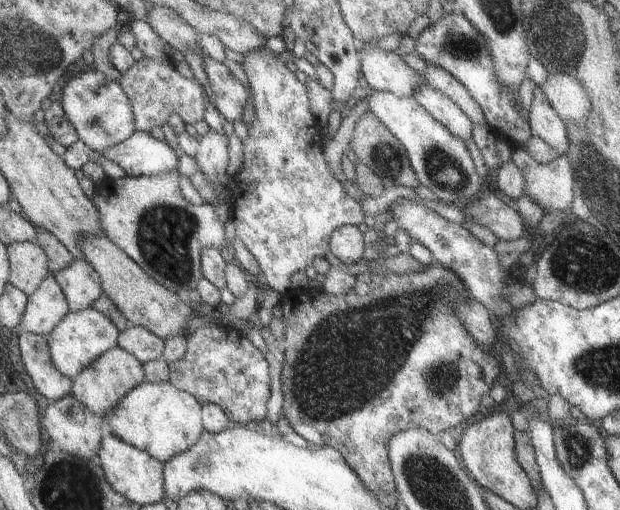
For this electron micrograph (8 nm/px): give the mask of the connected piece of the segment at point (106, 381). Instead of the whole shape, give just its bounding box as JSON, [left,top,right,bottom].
[70,346,146,417]

